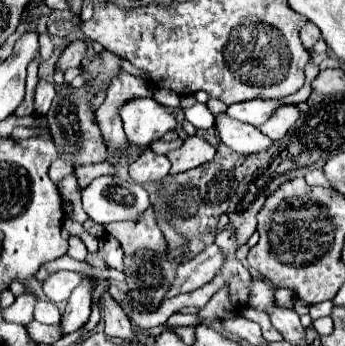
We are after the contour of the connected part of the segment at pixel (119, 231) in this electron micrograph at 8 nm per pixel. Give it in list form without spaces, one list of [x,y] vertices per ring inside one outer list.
[[[148,208],[148,212],[144,214],[144,220],[138,220],[136,224],[132,224],[132,222],[112,224],[112,238],[116,238],[120,242],[126,256],[130,256],[138,250],[148,250],[148,252],[156,252],[156,254],[168,252],[164,234],[160,232],[160,228],[156,228],[152,208]]]

